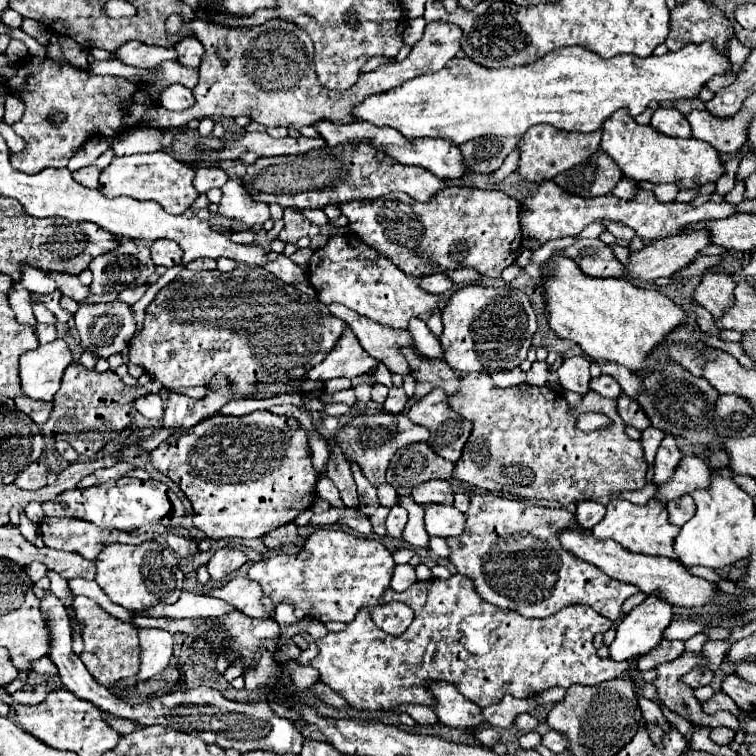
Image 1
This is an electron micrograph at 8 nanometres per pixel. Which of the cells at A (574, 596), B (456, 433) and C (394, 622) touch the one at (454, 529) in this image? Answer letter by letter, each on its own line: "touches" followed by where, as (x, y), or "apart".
A: touches (464, 530)
B: apart
C: apart

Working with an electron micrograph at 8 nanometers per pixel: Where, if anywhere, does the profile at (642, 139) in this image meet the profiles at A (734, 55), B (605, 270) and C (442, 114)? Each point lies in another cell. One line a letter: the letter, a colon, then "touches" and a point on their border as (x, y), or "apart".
A: apart
B: apart
C: touches (615, 111)

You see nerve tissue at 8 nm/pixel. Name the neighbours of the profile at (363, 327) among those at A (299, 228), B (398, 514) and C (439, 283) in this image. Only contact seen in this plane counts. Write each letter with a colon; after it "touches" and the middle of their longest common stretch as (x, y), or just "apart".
A: apart
B: apart
C: apart

